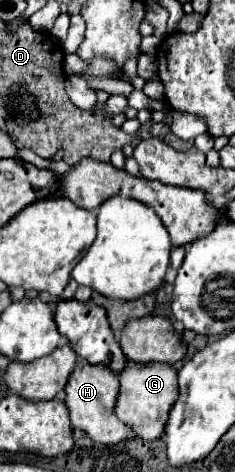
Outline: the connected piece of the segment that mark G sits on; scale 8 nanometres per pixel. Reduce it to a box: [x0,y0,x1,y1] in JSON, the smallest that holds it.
[115,362,177,440]

